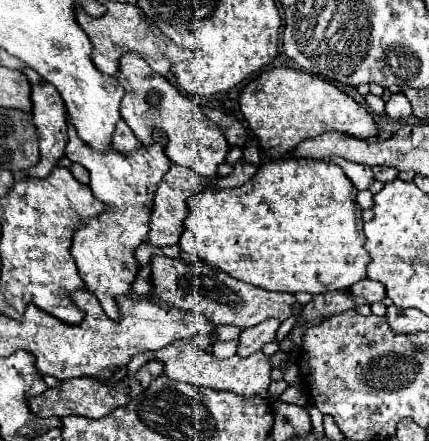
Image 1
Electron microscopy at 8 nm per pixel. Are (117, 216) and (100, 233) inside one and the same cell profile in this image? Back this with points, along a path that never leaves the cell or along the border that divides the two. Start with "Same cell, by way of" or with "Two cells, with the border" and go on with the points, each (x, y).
Same cell, by way of (110, 226)

